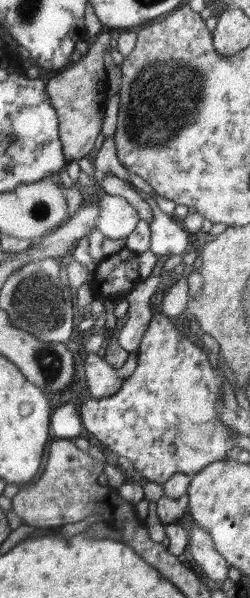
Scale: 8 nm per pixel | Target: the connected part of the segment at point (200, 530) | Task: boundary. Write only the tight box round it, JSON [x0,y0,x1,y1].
[187,521,229,582]

